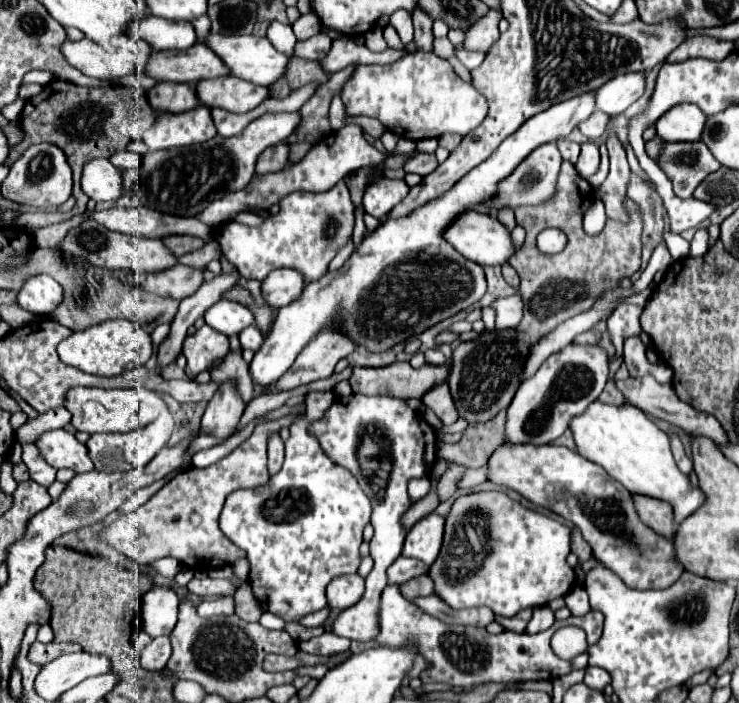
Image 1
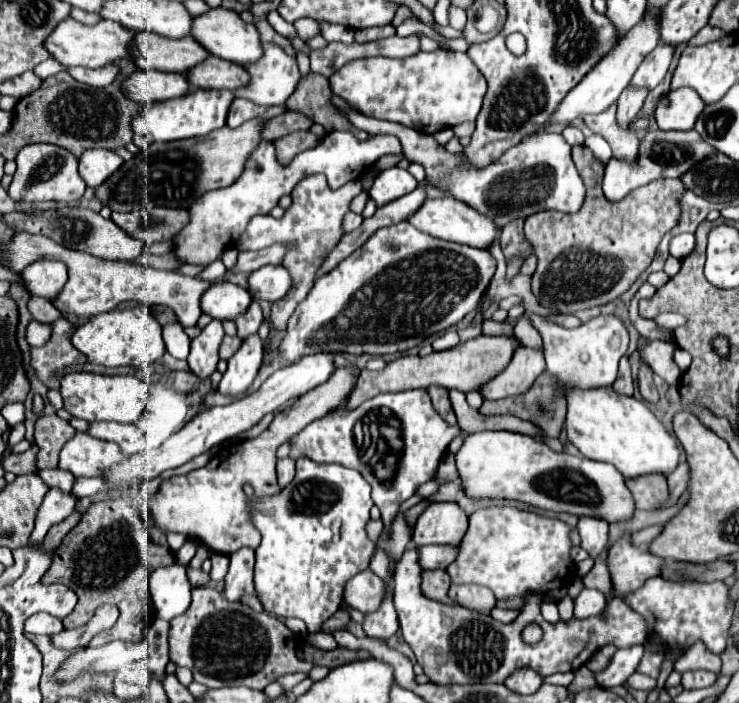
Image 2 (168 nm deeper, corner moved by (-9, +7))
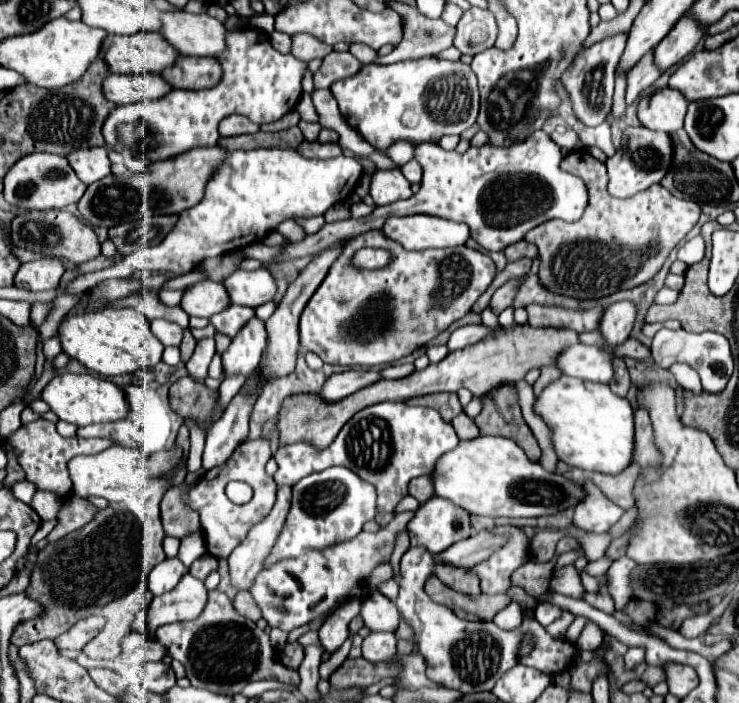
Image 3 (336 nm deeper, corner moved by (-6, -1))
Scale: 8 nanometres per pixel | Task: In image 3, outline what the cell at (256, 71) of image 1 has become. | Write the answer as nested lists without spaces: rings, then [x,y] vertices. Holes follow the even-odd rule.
[[[169,12],[163,14],[161,34],[183,56],[211,56],[217,58],[227,50],[227,28],[209,14]]]

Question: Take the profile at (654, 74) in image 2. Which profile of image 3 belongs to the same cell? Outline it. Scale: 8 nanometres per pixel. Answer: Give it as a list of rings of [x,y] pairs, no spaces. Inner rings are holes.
[[[677,22],[653,50],[653,62],[659,72],[667,72],[671,66],[681,62],[681,58],[691,54],[703,36],[705,30],[699,30],[695,22]]]

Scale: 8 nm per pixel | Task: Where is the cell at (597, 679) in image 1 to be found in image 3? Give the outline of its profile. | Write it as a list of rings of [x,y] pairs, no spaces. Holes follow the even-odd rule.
[[[629,648],[627,654],[625,654],[623,664],[625,664],[627,670],[633,670],[633,668],[635,668],[637,664],[641,664],[643,660],[645,660],[645,650],[643,650],[643,648]]]

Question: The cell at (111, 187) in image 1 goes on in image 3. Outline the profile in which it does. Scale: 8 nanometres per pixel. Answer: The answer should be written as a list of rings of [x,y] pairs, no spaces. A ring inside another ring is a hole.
[[[91,148],[91,150],[75,150],[67,156],[71,168],[79,176],[83,184],[93,184],[111,174],[111,162],[107,158],[105,148]]]

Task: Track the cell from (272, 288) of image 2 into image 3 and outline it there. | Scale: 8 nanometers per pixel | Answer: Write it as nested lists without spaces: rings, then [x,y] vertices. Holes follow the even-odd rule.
[[[265,266],[251,270],[251,272],[235,270],[223,282],[223,286],[231,294],[233,304],[243,304],[249,308],[257,308],[265,302],[271,302],[277,292],[275,278],[271,276],[271,272]]]

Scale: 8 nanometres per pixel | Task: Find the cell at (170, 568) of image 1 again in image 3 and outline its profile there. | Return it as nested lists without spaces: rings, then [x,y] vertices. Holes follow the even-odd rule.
[[[199,532],[199,534],[195,534],[195,538],[183,538],[177,558],[189,568],[205,552],[207,552],[207,548],[205,548],[205,542],[203,542],[203,534]]]

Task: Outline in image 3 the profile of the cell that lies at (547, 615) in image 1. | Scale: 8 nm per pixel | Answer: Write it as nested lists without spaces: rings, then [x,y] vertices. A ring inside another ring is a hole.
[[[539,604],[535,608],[535,618],[539,620],[541,626],[549,626],[553,620],[557,620],[561,616],[561,608],[553,606],[553,604]]]

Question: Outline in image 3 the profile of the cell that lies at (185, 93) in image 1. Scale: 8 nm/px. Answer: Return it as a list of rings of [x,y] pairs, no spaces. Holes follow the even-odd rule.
[[[111,74],[111,78],[103,82],[105,98],[117,104],[157,100],[167,96],[171,90],[173,90],[171,84],[161,74],[141,74],[141,76]]]

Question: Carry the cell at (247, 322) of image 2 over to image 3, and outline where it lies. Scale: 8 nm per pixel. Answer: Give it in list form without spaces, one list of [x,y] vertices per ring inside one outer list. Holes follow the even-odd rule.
[[[233,304],[227,310],[223,310],[223,314],[215,314],[215,318],[211,318],[211,324],[217,328],[217,332],[235,338],[237,332],[251,320],[255,318],[255,310],[249,306],[239,306]]]

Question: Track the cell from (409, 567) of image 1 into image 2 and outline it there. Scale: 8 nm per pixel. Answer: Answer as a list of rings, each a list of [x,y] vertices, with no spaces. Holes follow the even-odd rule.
[[[422,546],[420,564],[424,570],[446,570],[458,556],[458,546]]]

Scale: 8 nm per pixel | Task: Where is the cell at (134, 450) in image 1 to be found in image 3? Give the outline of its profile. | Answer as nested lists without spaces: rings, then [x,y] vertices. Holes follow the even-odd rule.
[[[129,384],[123,388],[131,406],[131,414],[119,422],[109,422],[109,424],[91,424],[85,428],[77,430],[77,436],[81,438],[107,438],[111,442],[115,442],[117,446],[125,446],[125,448],[139,448],[145,454],[153,454],[165,448],[167,438],[171,436],[171,428],[173,428],[173,416],[177,416],[171,406],[169,406],[169,396],[167,390],[169,386],[161,386],[161,384]]]

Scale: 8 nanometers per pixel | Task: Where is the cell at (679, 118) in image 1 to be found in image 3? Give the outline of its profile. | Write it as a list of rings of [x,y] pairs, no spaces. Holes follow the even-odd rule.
[[[663,88],[649,98],[641,98],[637,114],[645,128],[673,134],[683,128],[687,106],[689,102],[679,90]]]

